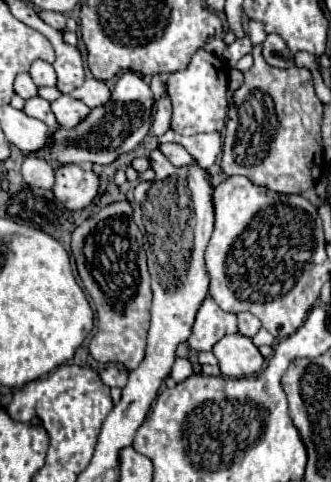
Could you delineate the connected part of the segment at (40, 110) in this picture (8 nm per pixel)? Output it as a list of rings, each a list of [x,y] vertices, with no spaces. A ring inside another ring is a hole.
[[[40,96],[28,98],[22,112],[28,114],[28,116],[32,116],[32,118],[42,120],[42,122],[44,122],[46,126],[50,126],[50,128],[56,126],[56,118],[54,118],[54,114],[52,114],[52,110],[50,110],[50,102],[46,102],[46,100],[40,98]]]

